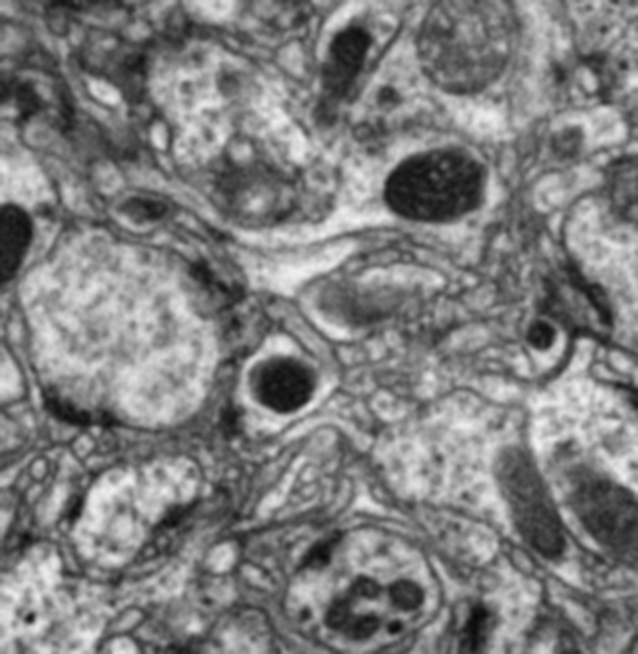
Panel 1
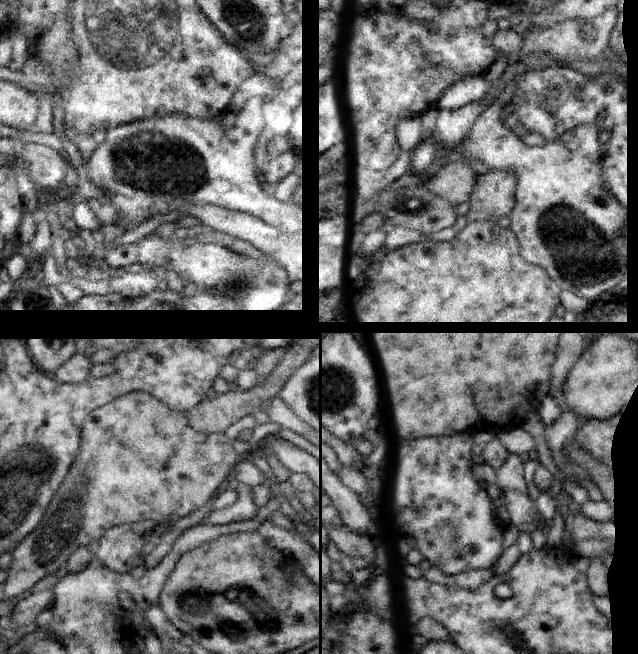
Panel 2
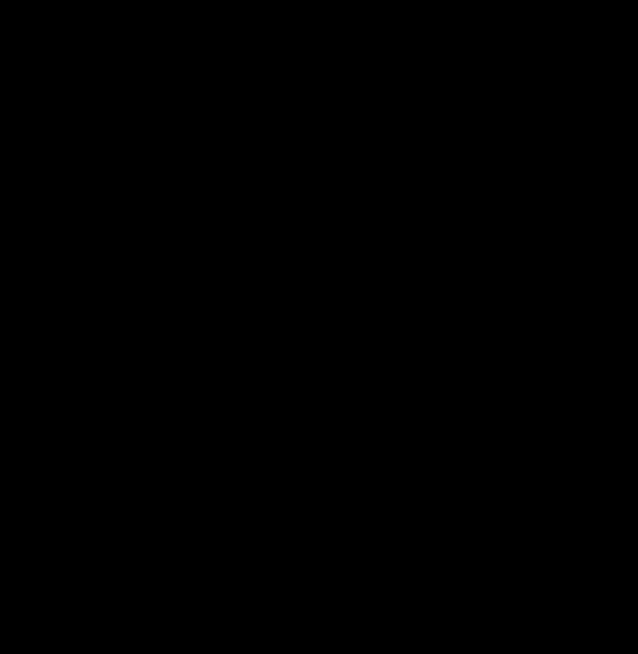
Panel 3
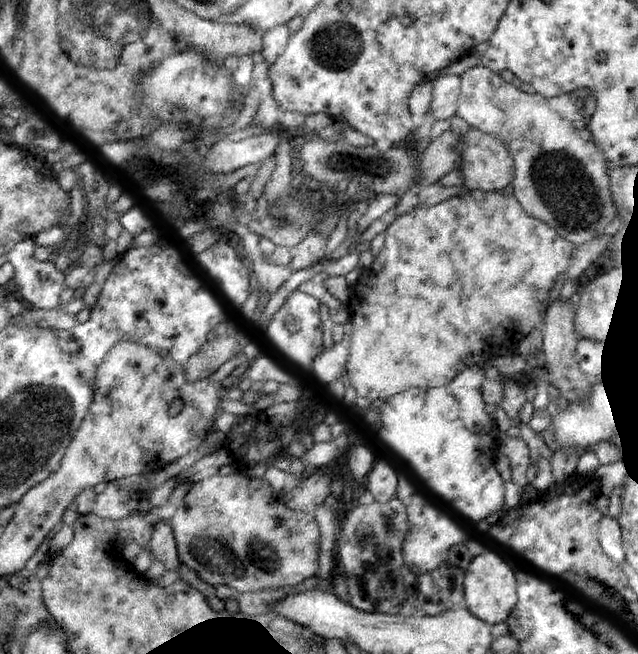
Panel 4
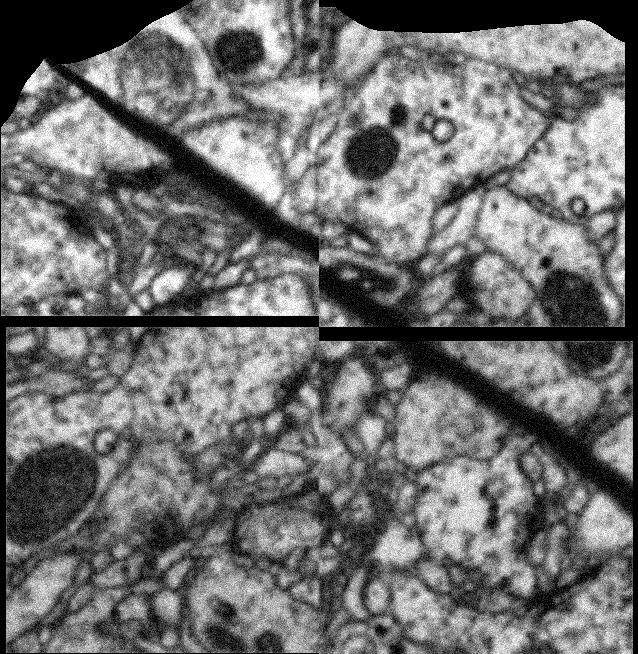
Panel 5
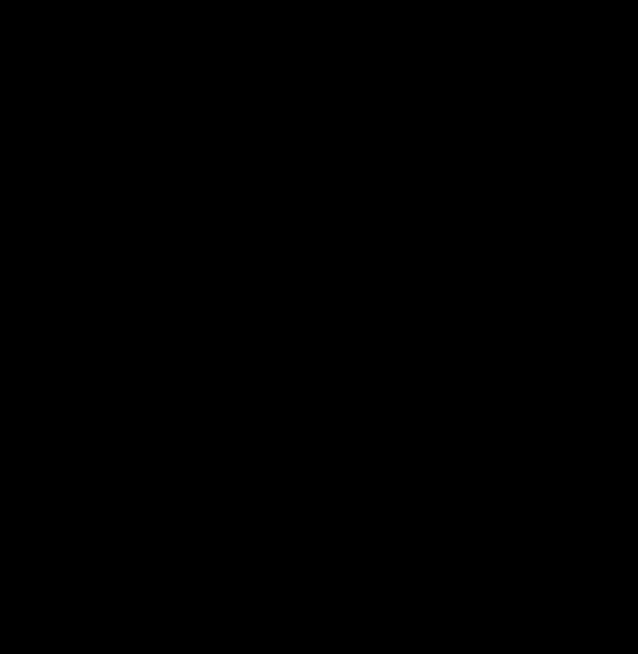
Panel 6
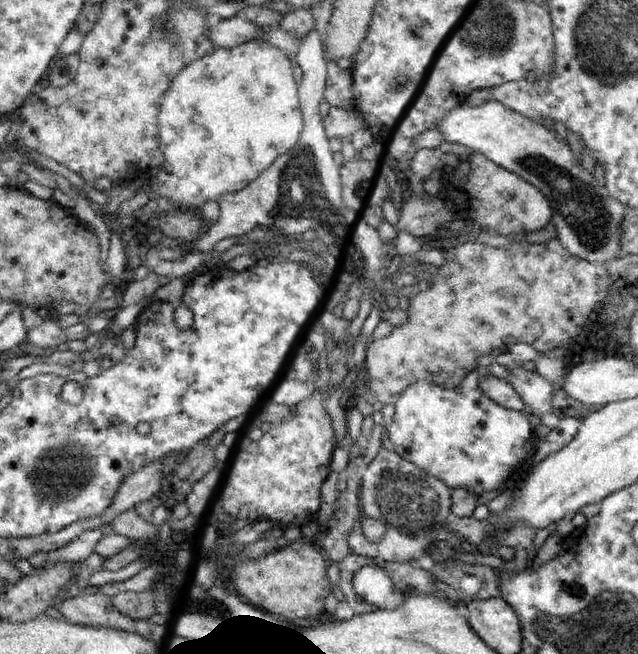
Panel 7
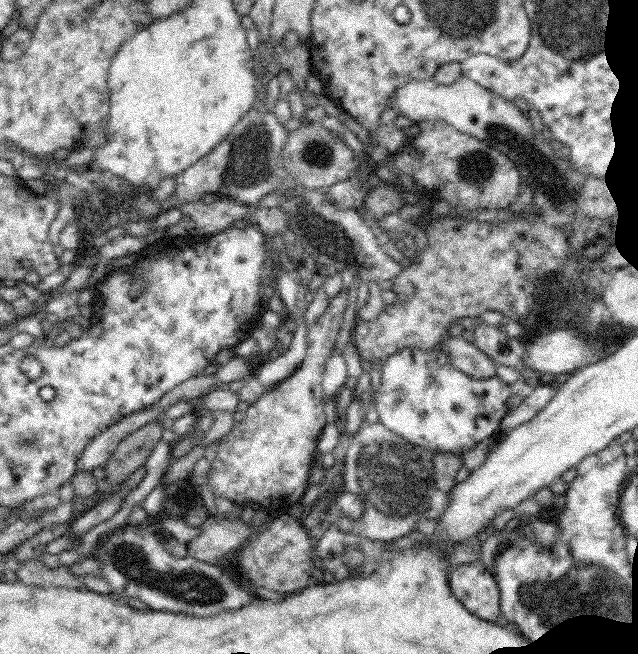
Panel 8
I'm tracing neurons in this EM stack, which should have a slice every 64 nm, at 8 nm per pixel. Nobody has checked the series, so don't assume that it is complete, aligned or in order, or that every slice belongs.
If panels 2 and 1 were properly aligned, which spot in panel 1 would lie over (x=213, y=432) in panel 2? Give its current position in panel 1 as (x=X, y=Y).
(x=395, y=427)

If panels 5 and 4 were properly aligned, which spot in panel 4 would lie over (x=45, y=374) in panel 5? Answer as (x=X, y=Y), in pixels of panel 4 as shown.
(x=12, y=316)

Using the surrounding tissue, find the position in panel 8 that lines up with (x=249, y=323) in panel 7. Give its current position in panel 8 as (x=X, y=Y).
(x=204, y=290)

